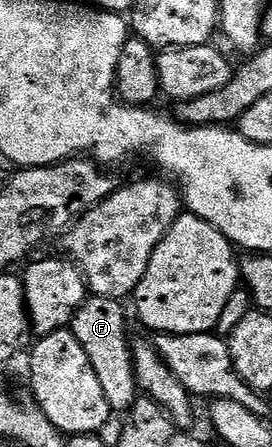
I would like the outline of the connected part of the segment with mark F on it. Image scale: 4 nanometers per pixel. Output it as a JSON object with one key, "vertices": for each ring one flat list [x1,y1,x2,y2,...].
{"vertices":[[88,295,69,325,69,330,77,338,77,342,81,342,81,350,85,350,85,354,89,354,89,362,93,366,94,373,97,374,98,381,101,382,101,390,105,390,105,398,109,402,109,406,119,414,126,413,137,395,135,367,131,357,133,344,132,341,127,341,127,316,123,313,123,307,124,305,120,301,113,298]]}

